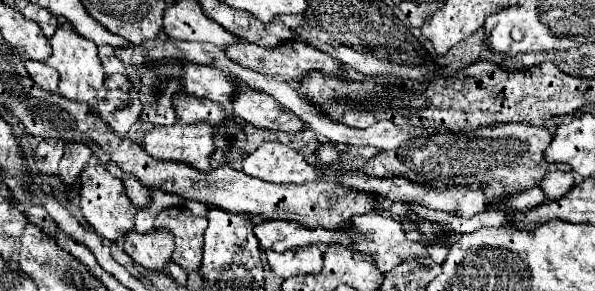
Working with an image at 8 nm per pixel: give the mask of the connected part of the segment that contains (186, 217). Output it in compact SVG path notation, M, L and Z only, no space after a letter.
M183 205L169 207L155 217L153 229L167 229L174 237L173 261L187 273L199 269L203 251L203 233L207 229L205 217L195 217Z

